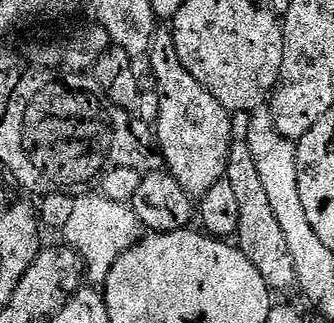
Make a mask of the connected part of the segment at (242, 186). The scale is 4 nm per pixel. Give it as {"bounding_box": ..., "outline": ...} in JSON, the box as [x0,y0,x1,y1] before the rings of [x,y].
{"bounding_box":[224,140,298,291],"outline":[[[246,140],[235,141],[231,146],[224,180],[232,184],[236,200],[240,203],[240,224],[236,235],[238,249],[248,256],[248,260],[252,260],[252,264],[256,264],[267,286],[275,291],[295,289],[298,286],[298,273],[292,260],[292,251],[288,248],[288,240],[284,238],[283,229],[280,228],[280,220],[276,220],[276,212],[272,212],[268,191],[260,180],[255,157],[252,156]]]}

